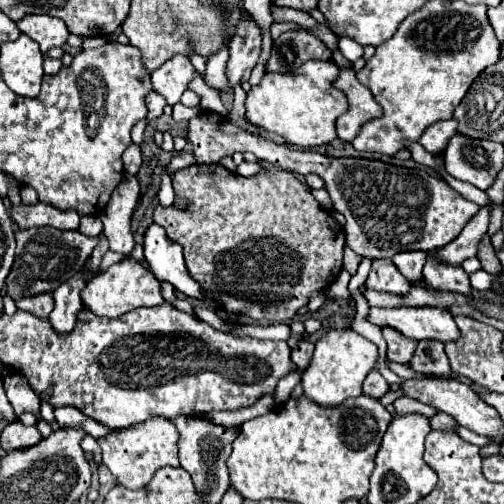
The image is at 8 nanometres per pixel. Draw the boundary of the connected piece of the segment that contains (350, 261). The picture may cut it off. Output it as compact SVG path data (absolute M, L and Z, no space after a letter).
M348 247L344 248L343 253L343 269L345 269L351 276L355 274L357 268L362 260L362 257L357 255L353 250Z

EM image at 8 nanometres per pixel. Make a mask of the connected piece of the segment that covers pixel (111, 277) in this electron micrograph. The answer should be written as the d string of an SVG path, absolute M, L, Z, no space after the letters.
M125 259L125 261L117 263L117 265L111 265L101 275L93 277L91 283L87 283L85 291L81 291L81 301L89 311L93 311L93 315L117 319L117 317L121 317L121 315L125 315L125 313L129 313L129 311L133 311L137 307L161 305L163 297L161 297L159 285L161 283L155 279L153 273L143 269L137 261Z

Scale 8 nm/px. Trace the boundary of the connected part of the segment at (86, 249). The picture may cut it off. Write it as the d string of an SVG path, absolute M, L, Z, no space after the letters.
M53 227L19 229L15 239L15 263L5 281L5 293L13 301L41 293L53 293L61 283L65 283L65 279L71 279L77 271L81 271L93 247L99 243L99 237L85 237L79 231L59 231Z

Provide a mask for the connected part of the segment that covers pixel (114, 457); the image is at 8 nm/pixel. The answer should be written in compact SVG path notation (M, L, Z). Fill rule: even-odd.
M149 419L137 427L127 427L113 431L105 439L99 439L103 449L103 465L115 475L119 485L127 489L145 487L153 473L161 467L179 467L177 459L177 429L169 419Z

